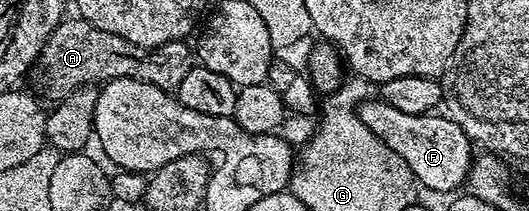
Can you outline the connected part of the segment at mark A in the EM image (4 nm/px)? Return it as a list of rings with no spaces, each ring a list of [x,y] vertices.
[[[80,17],[64,18],[62,23],[53,29],[49,41],[41,49],[37,72],[39,71],[39,83],[52,95],[52,100],[62,101],[66,95],[73,93],[73,89],[88,85],[102,85],[111,79],[136,79],[145,81],[149,85],[157,85],[162,91],[178,92],[181,80],[185,73],[193,65],[193,47],[190,42],[184,40],[169,41],[168,44],[157,45],[156,47],[142,47],[127,41],[125,37],[114,36],[113,33],[102,32],[89,21]]]

